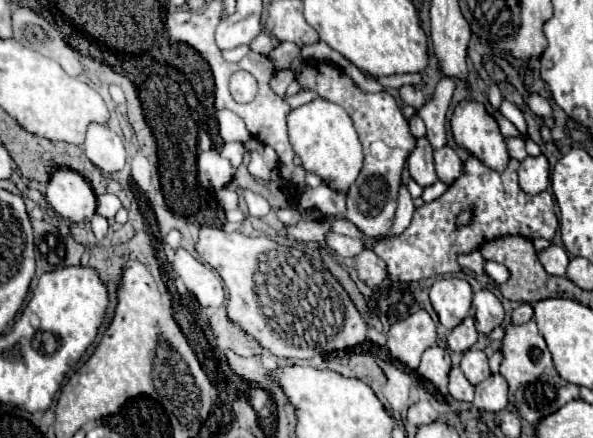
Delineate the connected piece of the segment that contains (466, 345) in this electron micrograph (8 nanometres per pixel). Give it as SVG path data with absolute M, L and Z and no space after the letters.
M467 316L459 326L447 332L447 344L453 352L465 352L477 342L477 330L475 330L475 320Z

